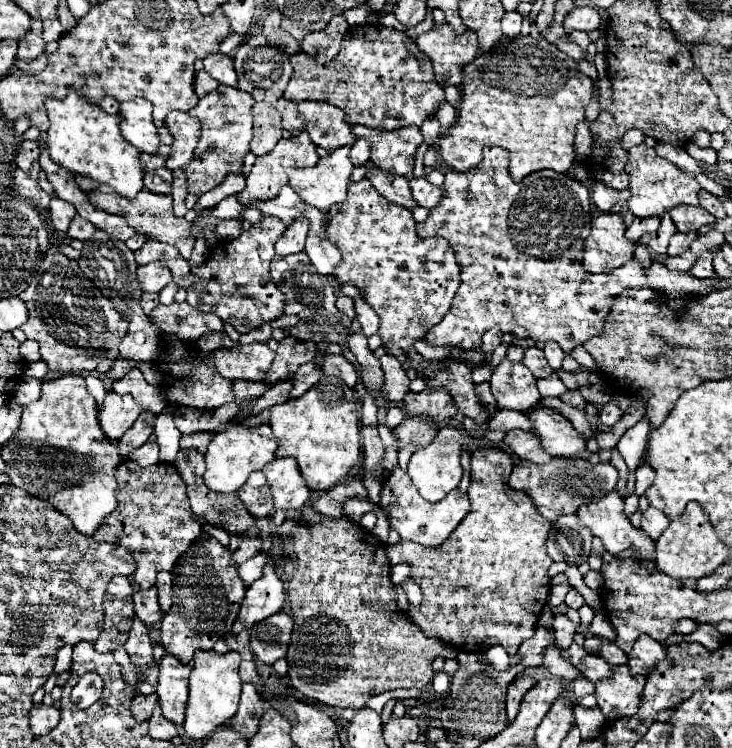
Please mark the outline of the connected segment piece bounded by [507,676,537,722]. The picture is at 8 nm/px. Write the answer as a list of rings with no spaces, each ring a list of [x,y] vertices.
[[[519,676],[509,684],[509,688],[507,688],[507,718],[509,718],[509,722],[515,720],[515,716],[519,712],[519,704],[521,704],[525,692],[529,688],[533,688],[535,684],[537,682],[533,678],[529,678],[529,676]]]

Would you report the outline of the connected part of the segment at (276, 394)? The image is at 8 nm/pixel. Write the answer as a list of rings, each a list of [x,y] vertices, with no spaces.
[[[279,382],[279,384],[273,384],[261,398],[253,400],[253,414],[261,414],[263,410],[275,406],[275,404],[281,404],[281,402],[287,402],[289,400],[289,392],[293,388],[293,382]]]

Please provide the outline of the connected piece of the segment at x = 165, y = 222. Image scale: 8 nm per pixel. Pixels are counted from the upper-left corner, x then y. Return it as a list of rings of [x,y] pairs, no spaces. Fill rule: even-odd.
[[[99,186],[95,192],[89,194],[89,200],[93,200],[93,204],[97,204],[99,210],[105,210],[105,212],[113,212],[113,214],[119,214],[119,216],[127,216],[127,224],[137,232],[137,234],[143,234],[147,238],[155,238],[159,242],[167,242],[171,246],[175,246],[181,256],[185,260],[189,260],[191,252],[193,252],[193,246],[195,246],[195,234],[191,232],[193,228],[193,222],[191,220],[185,220],[185,218],[177,218],[173,214],[173,204],[171,204],[171,196],[157,196],[153,192],[145,192],[141,190],[133,200],[127,200],[123,196],[119,196],[113,188],[109,186]]]

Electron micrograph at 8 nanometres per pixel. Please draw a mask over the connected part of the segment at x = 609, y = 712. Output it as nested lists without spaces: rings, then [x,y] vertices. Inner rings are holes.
[[[625,664],[615,666],[611,672],[609,678],[595,682],[597,706],[609,722],[633,716],[633,712],[637,712],[641,688],[645,686],[645,676],[629,676]]]

